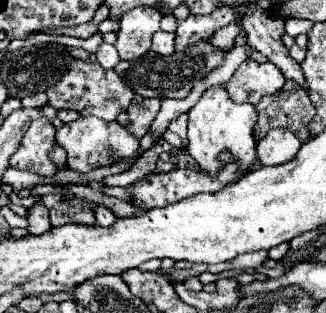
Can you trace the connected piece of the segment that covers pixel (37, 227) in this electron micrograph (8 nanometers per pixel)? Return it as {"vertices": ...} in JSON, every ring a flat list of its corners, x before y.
{"vertices":[[36,202,32,208,26,210,26,220,28,220,30,234,44,234,52,228,50,218,48,218,48,208,40,202]]}

